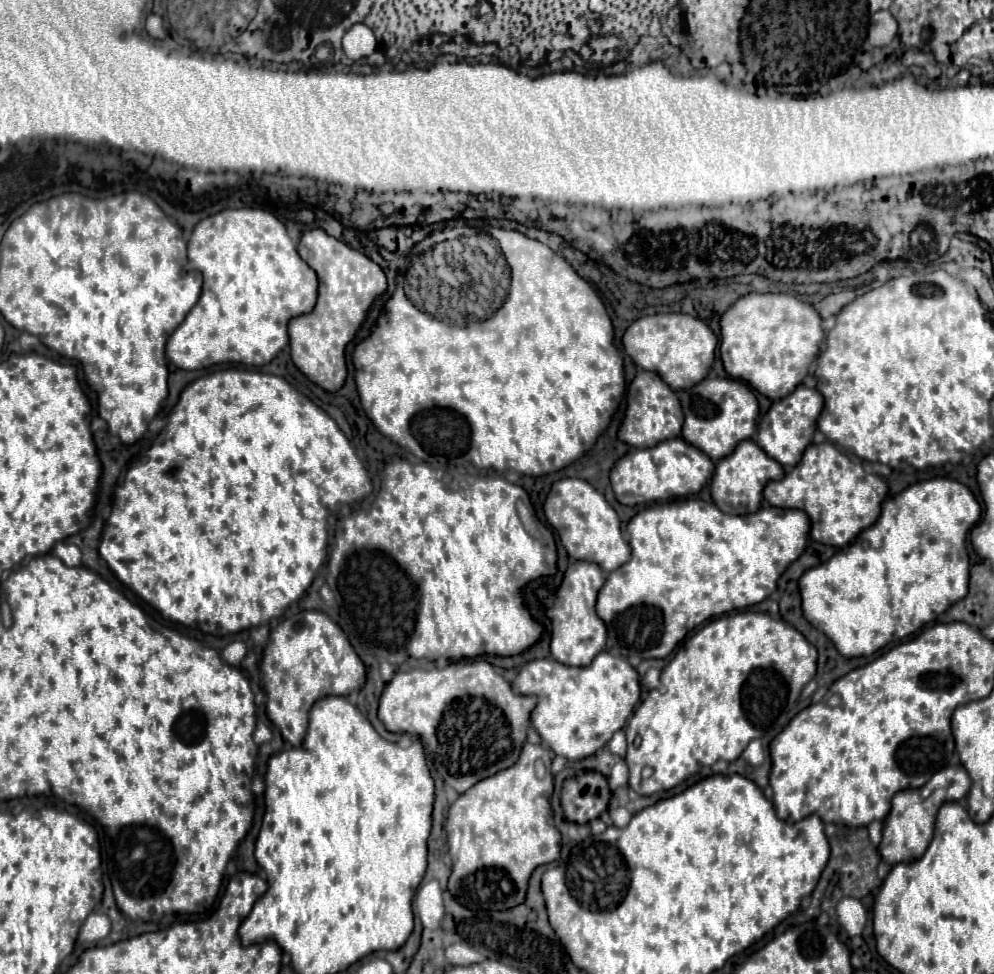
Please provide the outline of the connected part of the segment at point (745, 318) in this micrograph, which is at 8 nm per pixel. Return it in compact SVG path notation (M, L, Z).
M750 292L740 296L722 316L720 316L720 360L724 370L738 380L748 382L756 392L770 400L784 398L802 382L808 374L808 366L816 360L824 332L820 326L818 312L808 304L790 294L758 294Z

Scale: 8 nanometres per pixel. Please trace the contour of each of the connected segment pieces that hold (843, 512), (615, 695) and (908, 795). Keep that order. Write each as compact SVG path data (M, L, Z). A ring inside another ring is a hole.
M822 442L810 444L800 462L786 472L782 480L770 480L764 486L762 496L772 506L804 510L810 518L810 538L842 548L846 542L854 540L858 530L864 530L874 518L878 518L880 504L888 496L888 486L880 476L864 472L858 462L852 462L830 442Z
M600 652L592 664L582 668L564 666L552 658L530 660L522 666L512 682L514 692L538 696L538 704L530 714L530 722L550 750L568 760L582 760L608 744L608 740L624 728L640 700L640 684L636 670L618 656Z
M946 766L938 770L922 788L896 792L892 798L892 810L884 820L882 842L878 844L882 860L894 866L898 862L910 862L914 858L920 858L934 836L934 820L938 808L944 802L964 798L968 790L970 790L970 774L962 766Z

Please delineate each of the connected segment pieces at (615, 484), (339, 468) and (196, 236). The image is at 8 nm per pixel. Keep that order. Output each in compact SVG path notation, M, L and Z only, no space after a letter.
M672 438L652 448L622 456L610 470L610 484L620 504L640 506L696 494L706 482L710 482L710 470L714 470L714 462L704 452L686 444L682 438Z
M229 367L200 376L194 382L190 382L182 390L176 406L172 408L168 416L168 426L158 438L154 439L145 453L137 456L136 460L131 459L123 483L116 486L114 490L112 512L104 524L98 552L106 560L110 570L118 576L118 580L124 582L132 592L136 592L148 604L152 604L156 610L160 610L166 620L182 622L206 634L228 636L252 626L268 624L272 618L280 618L292 602L304 596L306 588L312 584L320 564L326 558L328 512L336 512L336 504L352 506L364 500L366 494L370 492L372 492L372 484L364 464L358 460L358 456L352 450L351 442L322 408L318 408L310 398L306 398L298 390L294 390L280 376L272 376L257 369Z
M226 208L200 220L188 240L188 264L202 274L202 294L166 342L168 360L184 370L208 368L222 362L268 364L288 344L288 320L310 312L318 296L314 270L300 258L284 224L266 210Z

